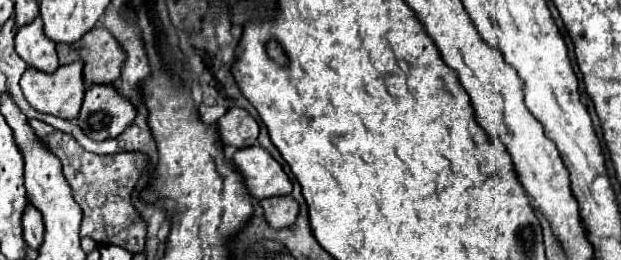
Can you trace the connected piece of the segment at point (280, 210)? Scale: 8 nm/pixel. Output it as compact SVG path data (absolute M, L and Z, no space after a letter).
M291 195L269 197L269 199L261 199L259 203L261 203L261 207L265 211L265 217L267 217L267 221L269 221L269 225L273 229L291 227L295 223L295 219L297 219L299 205Z

